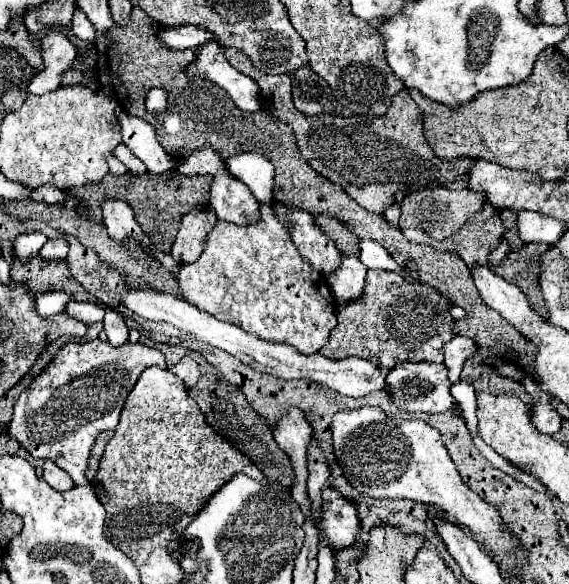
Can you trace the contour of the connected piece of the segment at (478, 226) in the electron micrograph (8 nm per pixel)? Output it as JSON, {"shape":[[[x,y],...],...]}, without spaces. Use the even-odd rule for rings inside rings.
{"shape":[[[486,204],[480,212],[472,216],[472,220],[464,224],[464,228],[460,228],[460,232],[446,238],[444,242],[436,242],[432,236],[428,236],[418,228],[406,228],[402,232],[410,242],[428,244],[436,250],[458,254],[470,270],[488,264],[488,252],[492,252],[492,248],[500,244],[498,240],[502,230],[504,226],[500,222],[500,212],[492,208],[492,204]]]}

